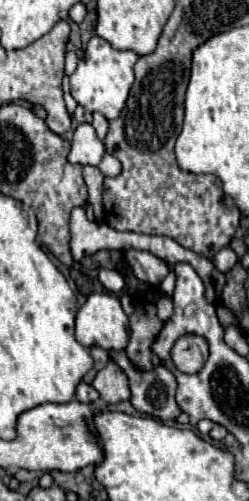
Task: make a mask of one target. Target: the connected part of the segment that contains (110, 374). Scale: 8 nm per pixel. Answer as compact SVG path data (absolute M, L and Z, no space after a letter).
M110 361L98 375L96 379L92 381L94 389L100 393L100 399L104 403L120 403L120 401L126 401L130 399L130 393L128 393L128 377L124 375L124 371L114 363Z

